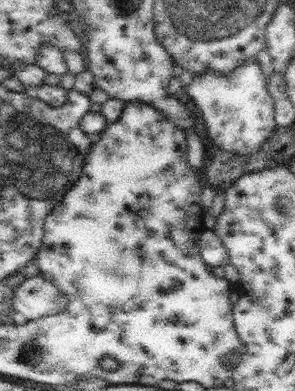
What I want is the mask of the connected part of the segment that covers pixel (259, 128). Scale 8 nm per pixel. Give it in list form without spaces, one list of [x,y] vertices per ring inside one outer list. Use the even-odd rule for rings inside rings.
[[[254,58],[228,74],[216,71],[198,74],[188,86],[186,92],[203,112],[208,136],[220,149],[248,155],[258,150],[273,134],[276,128],[274,98],[268,81],[260,63]]]

